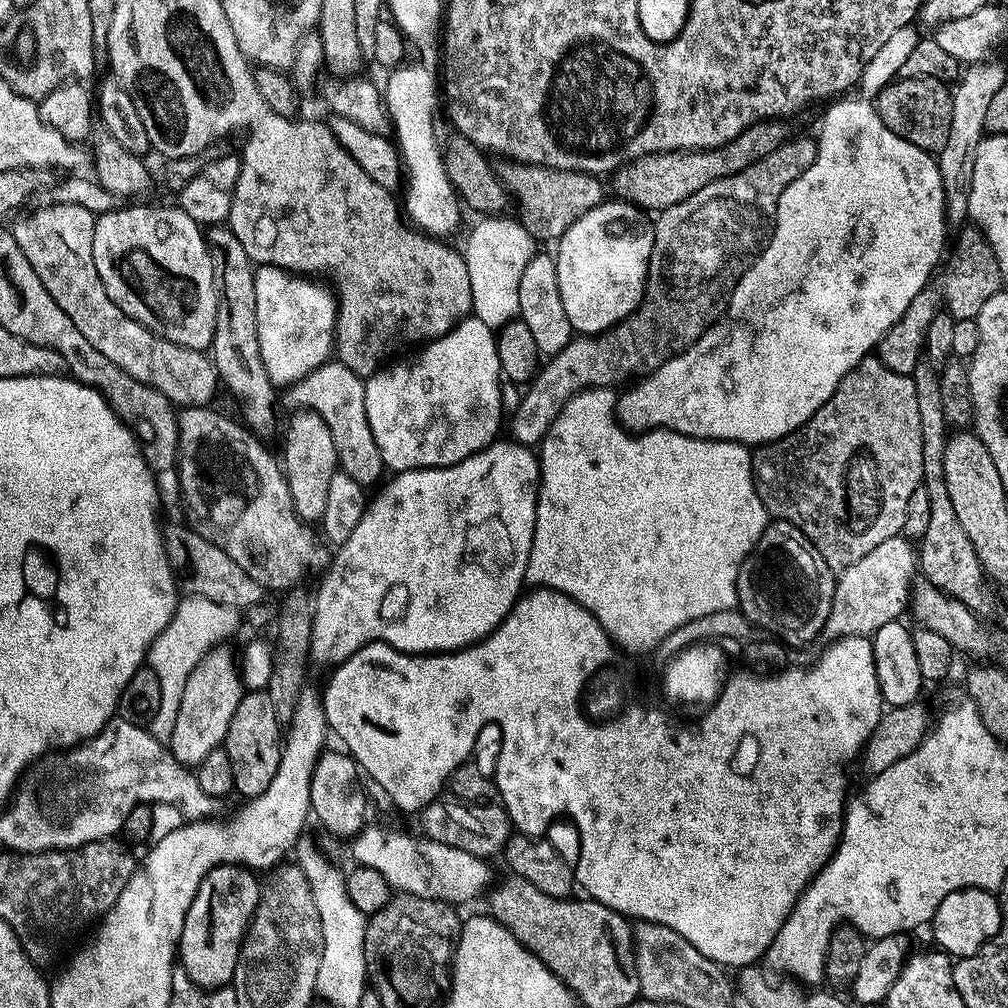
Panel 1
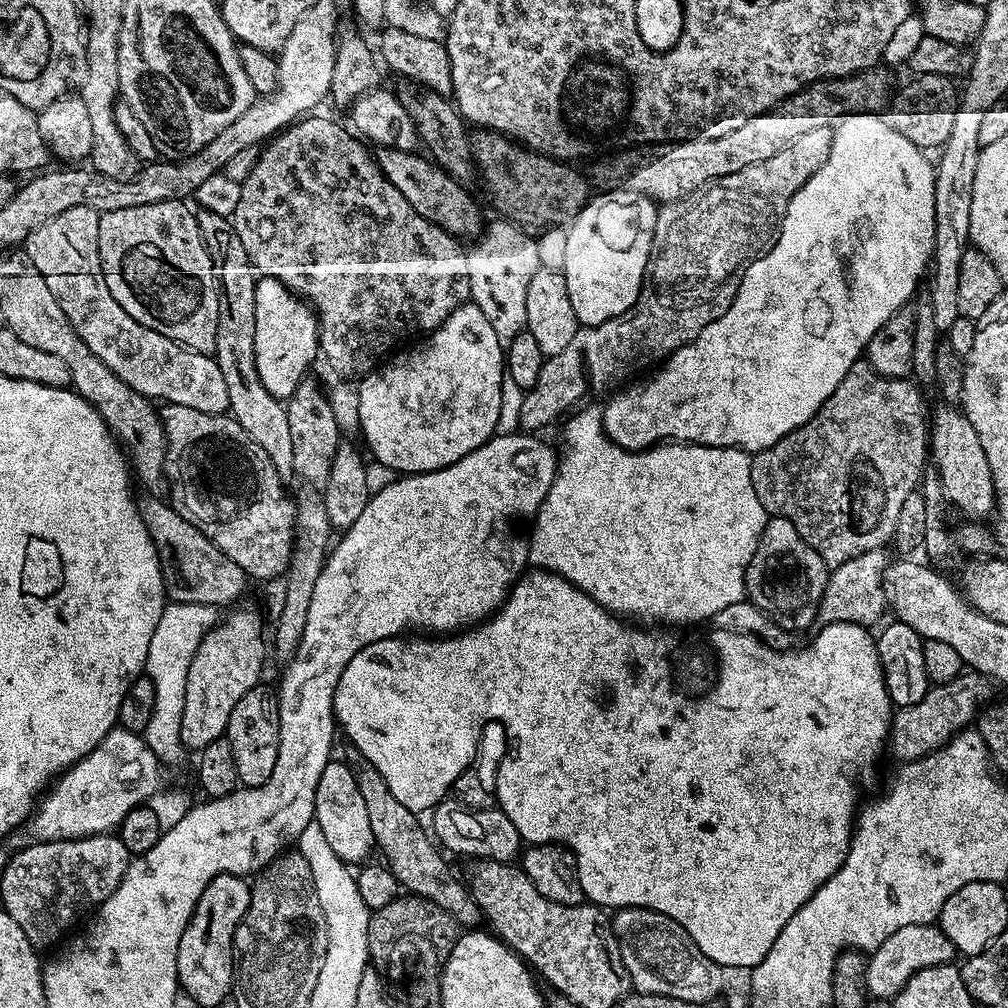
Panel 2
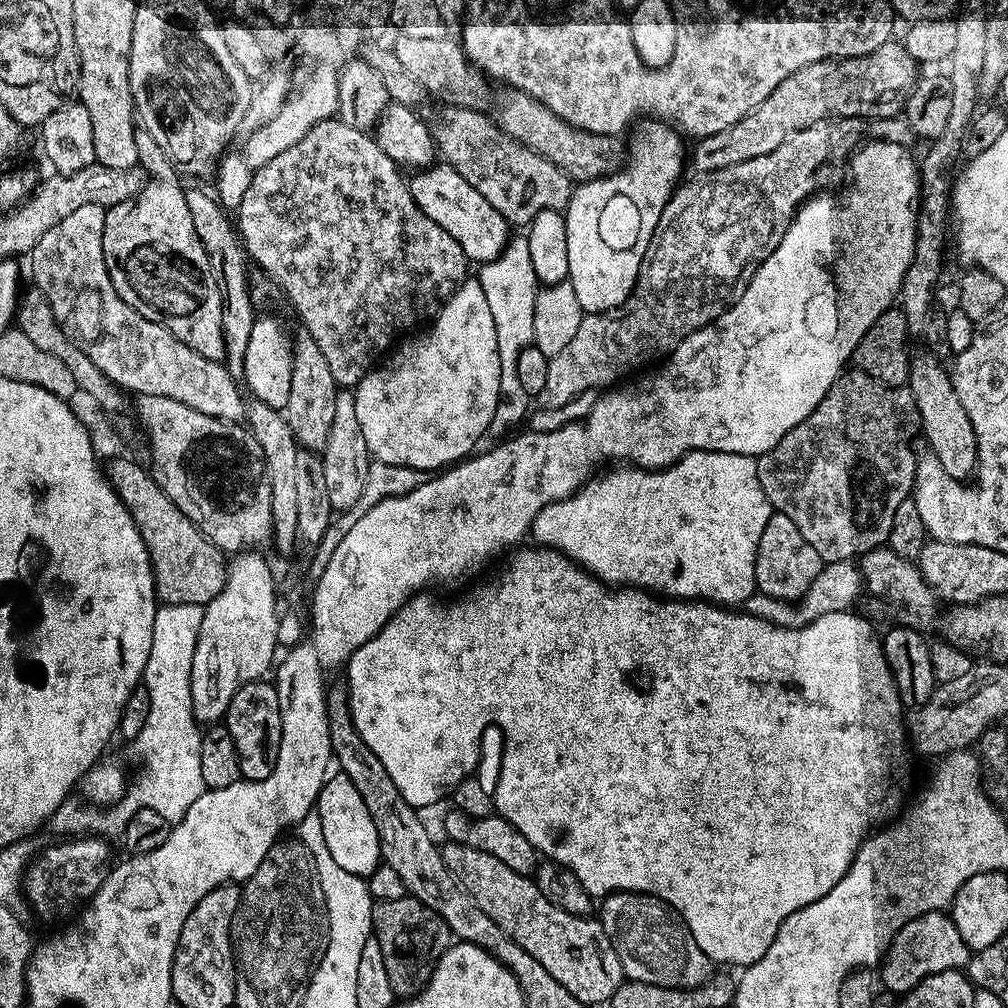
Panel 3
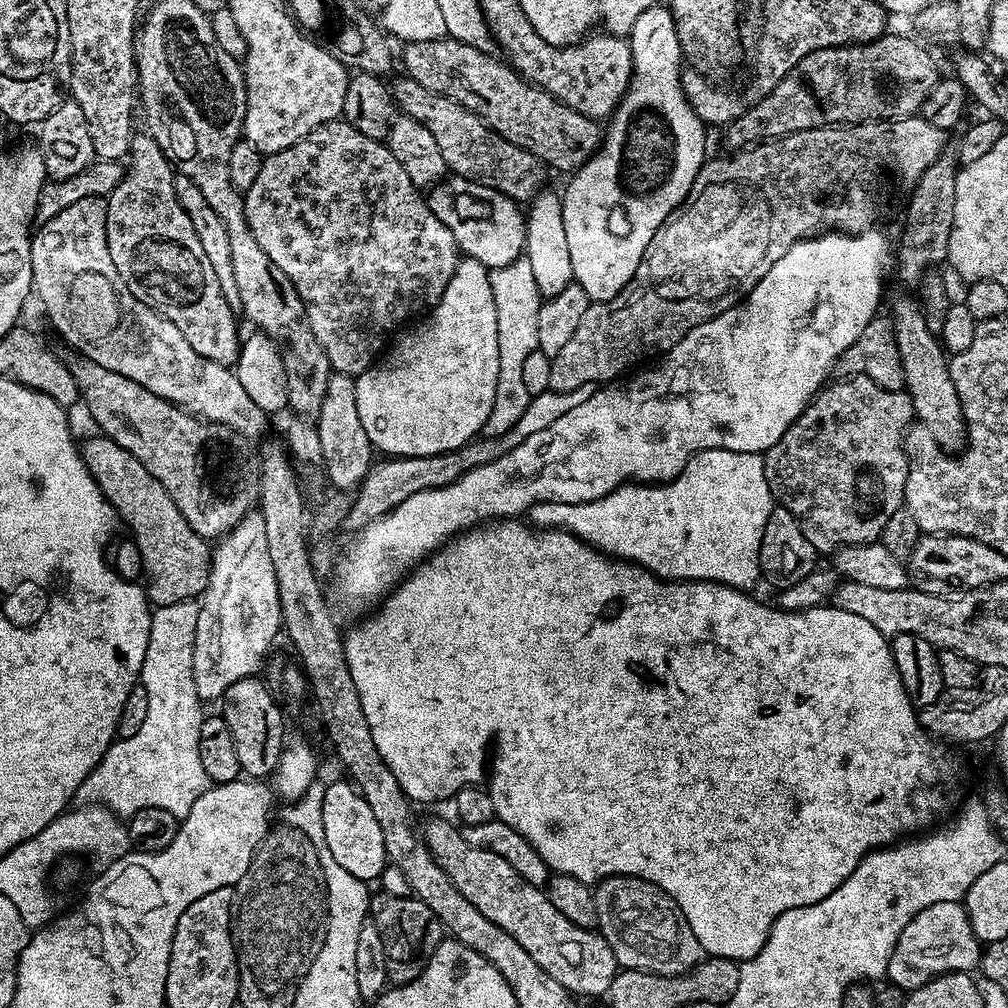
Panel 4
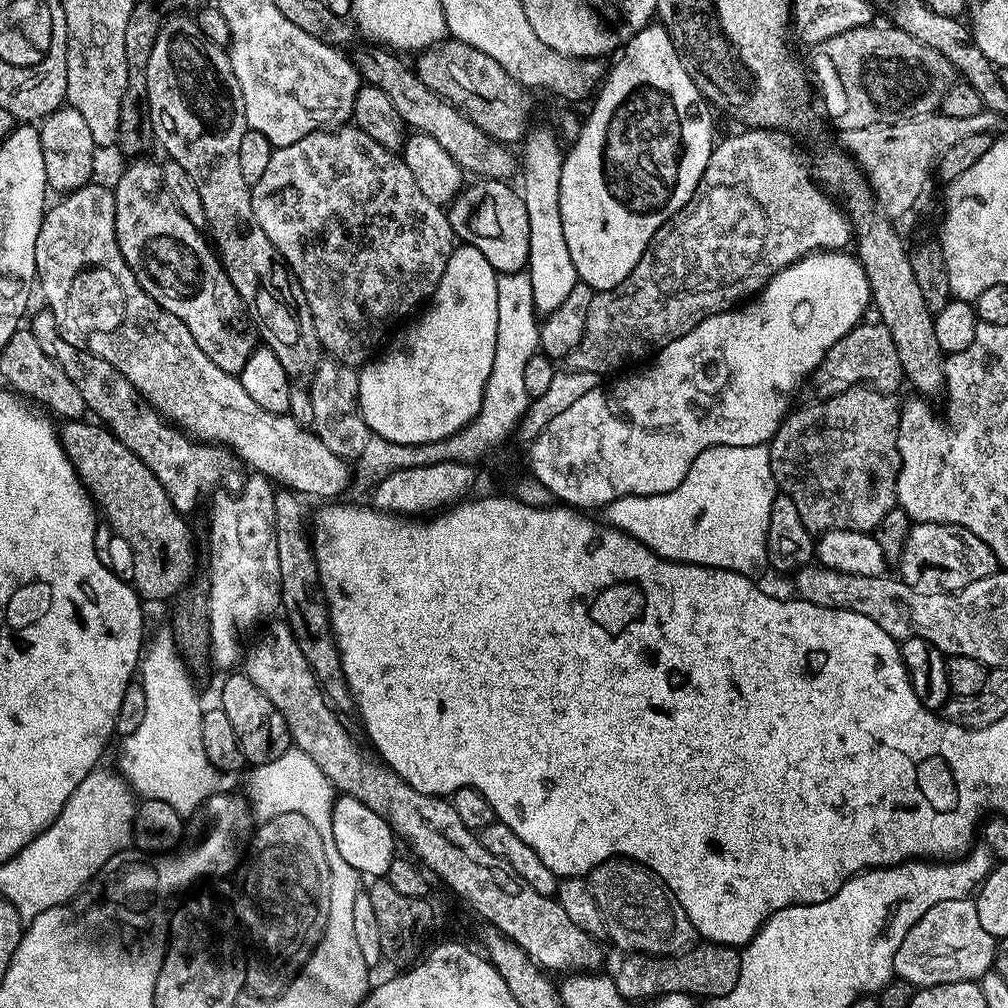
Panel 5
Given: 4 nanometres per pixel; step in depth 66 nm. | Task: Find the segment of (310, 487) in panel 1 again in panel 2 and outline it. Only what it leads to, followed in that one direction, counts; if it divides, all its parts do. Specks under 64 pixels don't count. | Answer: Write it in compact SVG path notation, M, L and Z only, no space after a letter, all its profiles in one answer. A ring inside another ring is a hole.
M305 378L286 401L286 407L290 422L290 439L294 446L294 473L305 480L305 485L323 486L330 478L334 454L342 443L342 429L334 418L328 392L320 389L311 378Z

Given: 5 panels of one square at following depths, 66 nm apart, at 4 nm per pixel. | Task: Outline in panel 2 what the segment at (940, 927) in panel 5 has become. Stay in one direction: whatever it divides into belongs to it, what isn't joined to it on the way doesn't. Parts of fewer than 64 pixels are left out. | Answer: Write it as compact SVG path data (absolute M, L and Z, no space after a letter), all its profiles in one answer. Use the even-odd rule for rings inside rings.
M935 923L902 926L902 930L894 930L894 934L890 934L890 938L886 938L886 942L868 956L866 986L869 997L891 1000L906 986L906 982L910 982L910 978L914 978L914 974L918 974L918 970L949 963L956 955L957 950L950 938L946 938L944 931Z

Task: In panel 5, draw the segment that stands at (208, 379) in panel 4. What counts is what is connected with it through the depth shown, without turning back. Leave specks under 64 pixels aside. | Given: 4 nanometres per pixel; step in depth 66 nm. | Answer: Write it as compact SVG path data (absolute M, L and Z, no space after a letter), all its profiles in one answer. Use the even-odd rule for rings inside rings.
M89 182L83 184L82 187L75 188L75 190L67 193L63 198L60 198L60 201L53 208L51 205L47 209L44 221L40 227L40 233L38 234L38 246L36 247L38 292L39 295L40 292L44 295L44 300L48 303L45 304L47 311L54 314L54 318L60 327L60 332L66 338L66 342L70 342L78 349L85 348L87 351L93 352L98 358L110 362L110 366L114 366L120 371L136 387L136 391L140 393L141 397L147 400L165 420L175 424L177 428L187 432L189 436L201 442L219 442L231 448L249 469L255 470L259 475L267 476L269 480L277 485L283 486L285 489L297 494L303 494L305 497L307 497L306 495L321 496L321 501L324 502L331 501L333 498L343 497L340 495L343 492L347 493L350 488L349 461L342 459L338 454L334 454L334 450L330 450L330 446L326 446L326 442L322 442L311 427L298 423L291 415L262 410L262 406L256 404L250 398L250 394L246 394L239 375L226 370L218 370L218 366L214 366L214 362L210 362L210 358L206 358L206 354L202 354L202 350L198 350L198 342L194 342L190 330L186 330L184 323L178 318L174 318L174 314L170 314L162 306L158 306L158 302L154 302L154 298L150 298L150 294L146 294L146 290L140 285L138 278L130 270L130 266L122 259L122 250L116 241L113 189L111 187L103 188L102 185L96 183Z

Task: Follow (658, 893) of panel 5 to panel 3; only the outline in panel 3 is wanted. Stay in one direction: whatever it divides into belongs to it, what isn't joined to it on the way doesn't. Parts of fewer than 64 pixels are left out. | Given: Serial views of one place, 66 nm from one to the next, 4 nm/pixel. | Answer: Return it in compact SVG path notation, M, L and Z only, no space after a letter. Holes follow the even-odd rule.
M611 892L599 901L598 919L606 930L614 950L620 955L622 970L628 980L646 982L663 988L698 988L713 975L713 961L708 959L698 942L694 942L694 934L690 934L686 922L657 896L649 896L647 892Z

